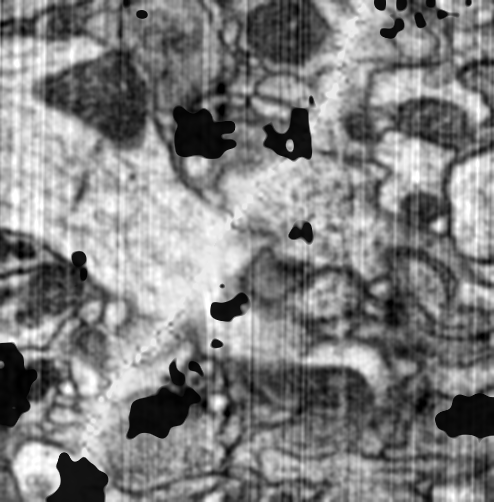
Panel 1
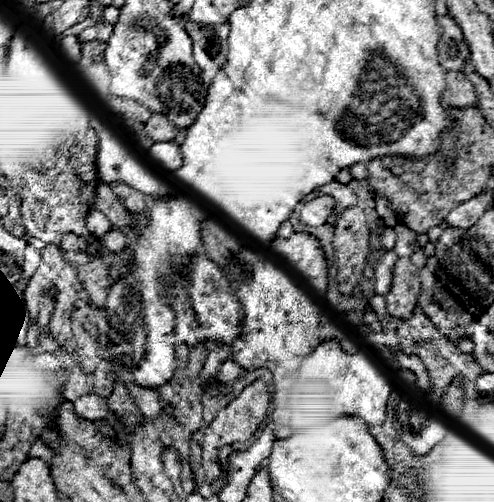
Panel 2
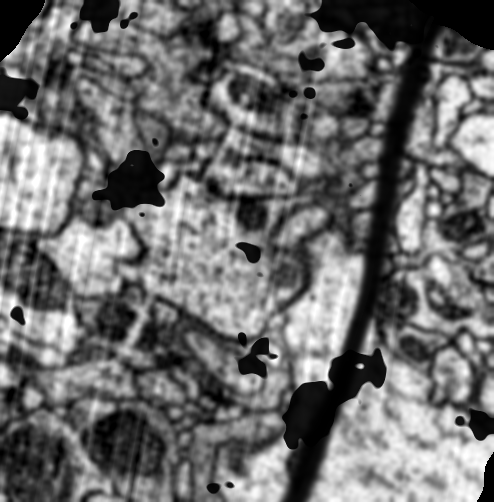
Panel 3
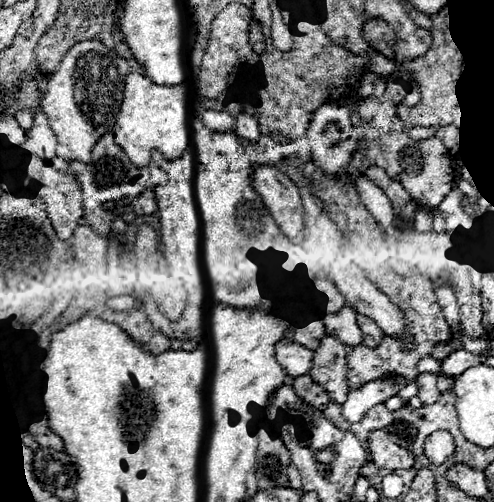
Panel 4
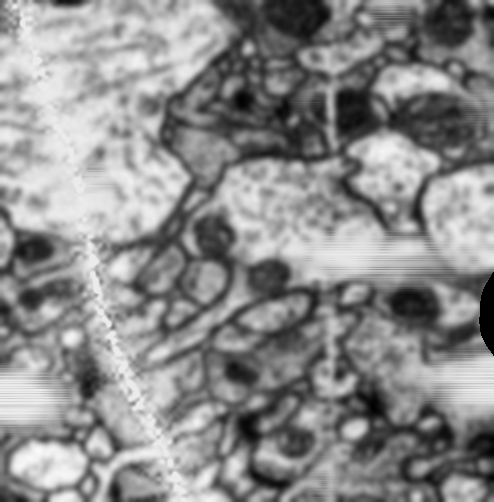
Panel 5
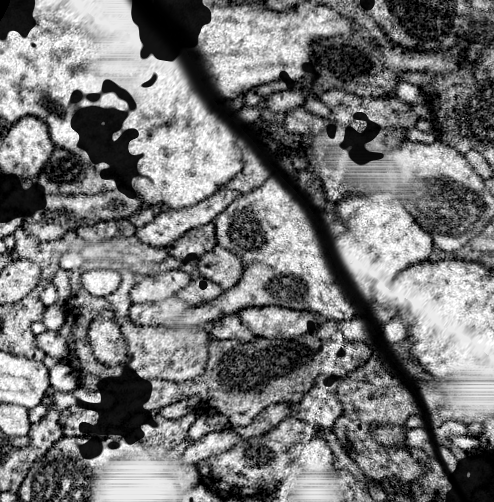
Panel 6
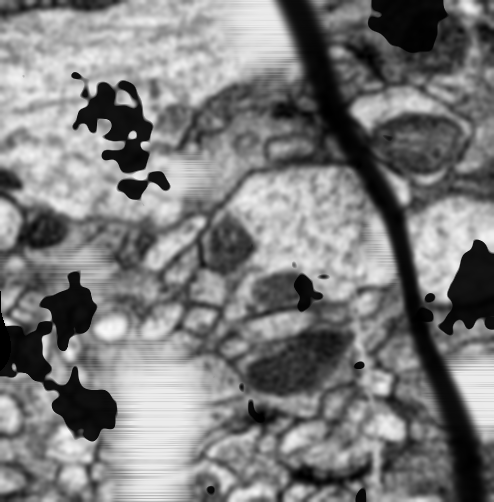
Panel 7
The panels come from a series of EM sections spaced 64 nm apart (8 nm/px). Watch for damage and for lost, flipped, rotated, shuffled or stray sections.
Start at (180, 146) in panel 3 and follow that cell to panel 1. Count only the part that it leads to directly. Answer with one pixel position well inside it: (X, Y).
(383, 290)

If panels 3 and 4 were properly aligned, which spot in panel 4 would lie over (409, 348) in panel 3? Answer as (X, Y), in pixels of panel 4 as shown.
(269, 463)

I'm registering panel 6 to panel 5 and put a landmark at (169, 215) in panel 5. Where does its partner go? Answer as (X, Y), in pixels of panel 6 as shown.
(210, 200)

